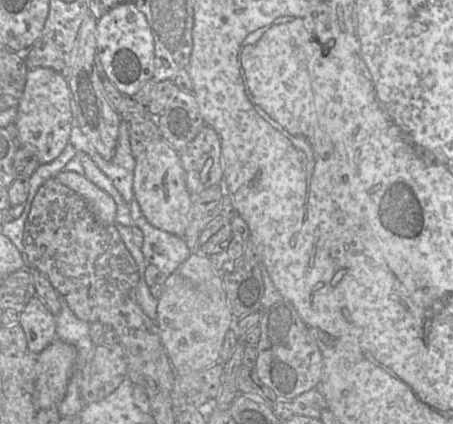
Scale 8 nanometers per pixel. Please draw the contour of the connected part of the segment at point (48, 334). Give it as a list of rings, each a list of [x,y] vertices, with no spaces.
[[[37,295],[19,313],[19,322],[31,353],[39,354],[55,339],[55,316]]]

